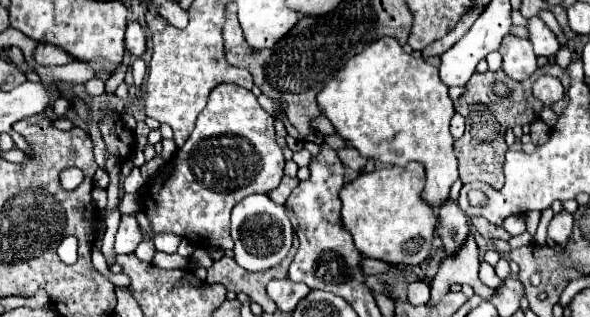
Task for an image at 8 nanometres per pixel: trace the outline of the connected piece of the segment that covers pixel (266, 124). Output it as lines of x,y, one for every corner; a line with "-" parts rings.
218,85
210,93
208,105
200,111
196,127
188,137
186,145
180,147
174,157
164,165
158,177
146,183
142,191
142,207
150,221
154,235
174,233
194,241
204,249
234,249
230,237
230,211
252,193
268,193
278,187
284,177
284,155
276,143
274,135
274,117
266,113
252,91
246,91
238,85

